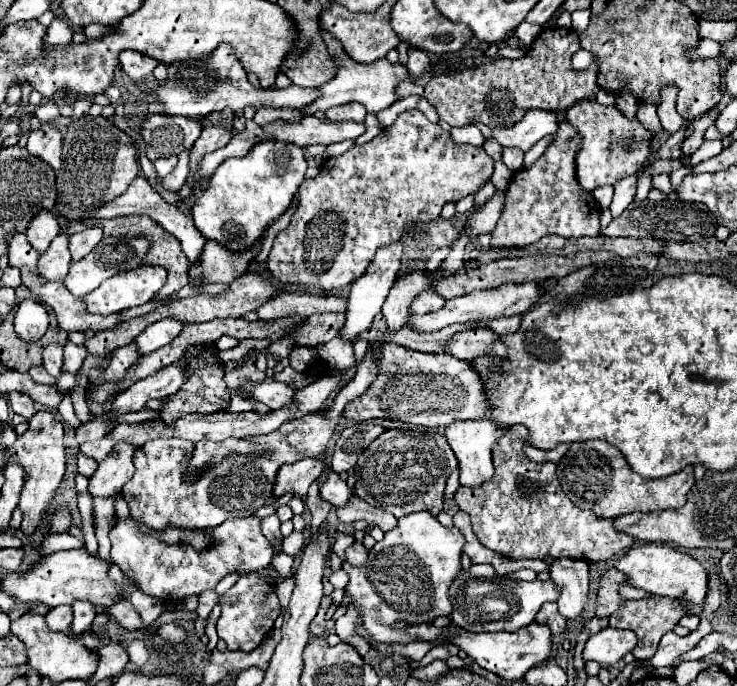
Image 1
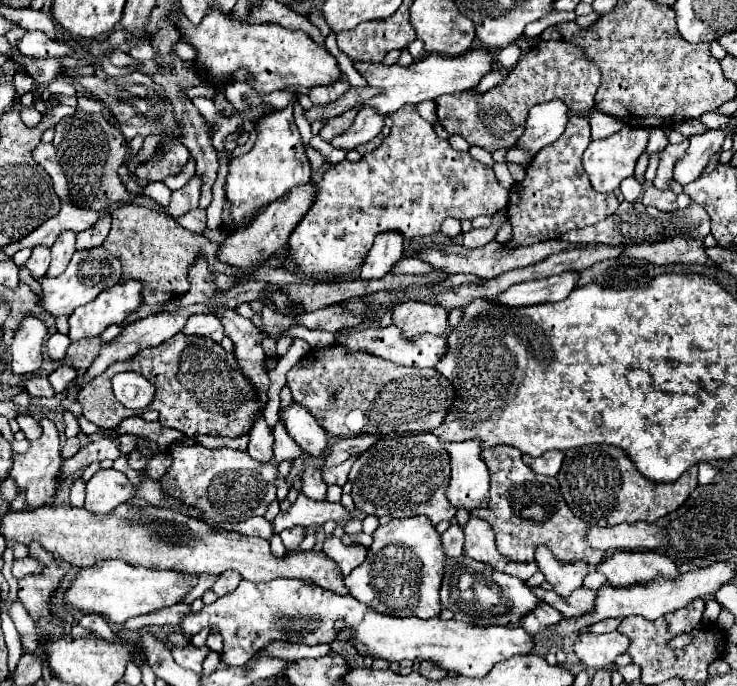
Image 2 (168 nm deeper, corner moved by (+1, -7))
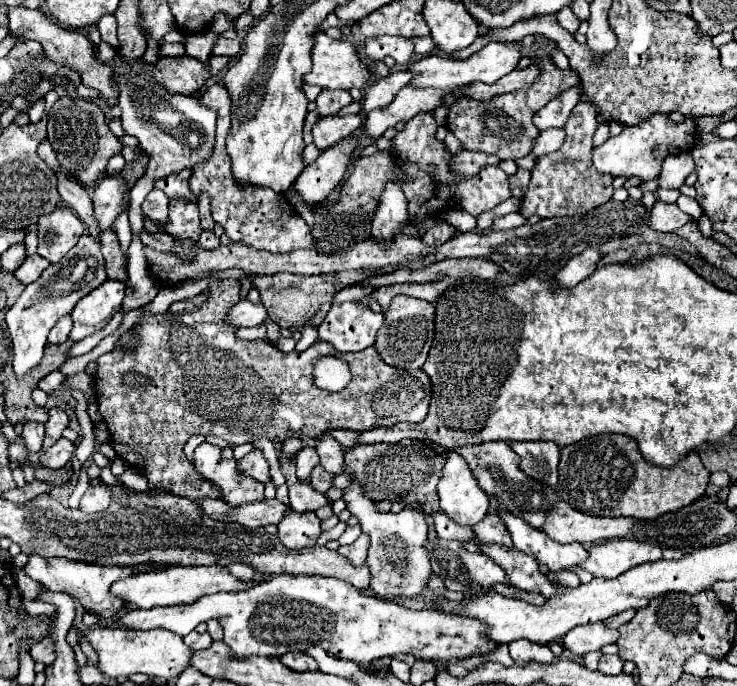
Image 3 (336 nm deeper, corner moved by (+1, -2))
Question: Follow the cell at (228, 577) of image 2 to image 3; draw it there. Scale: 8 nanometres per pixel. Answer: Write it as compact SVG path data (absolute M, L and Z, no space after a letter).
M231 564L231 566L229 566L229 572L231 572L233 576L237 576L237 578L241 578L241 580L251 580L251 578L255 576L253 568L249 568L249 566L245 566L245 564Z

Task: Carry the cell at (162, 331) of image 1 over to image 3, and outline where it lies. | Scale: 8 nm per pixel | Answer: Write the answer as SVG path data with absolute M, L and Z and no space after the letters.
M241 300L229 314L227 314L227 322L235 324L235 326L259 326L263 324L263 320L267 318L267 310L261 302L251 302L251 300Z

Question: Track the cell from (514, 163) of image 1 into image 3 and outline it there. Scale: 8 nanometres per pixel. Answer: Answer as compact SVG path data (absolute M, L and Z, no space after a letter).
M519 168L517 174L509 178L509 182L511 182L511 192L513 192L515 198L523 198L523 196L525 196L527 186L529 186L529 180L531 180L531 172L529 172L529 170L523 170L523 168Z

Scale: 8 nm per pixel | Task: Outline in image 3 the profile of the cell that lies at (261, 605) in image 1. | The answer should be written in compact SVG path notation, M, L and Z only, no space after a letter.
M273 576L267 582L255 584L249 590L241 592L217 592L211 596L203 596L193 604L179 604L179 606L165 606L165 608L149 608L137 612L129 610L119 618L119 626L131 630L153 630L153 628L167 628L179 636L187 636L195 630L195 624L207 620L219 620L225 630L225 642L237 658L249 656L283 656L287 652L297 652L297 648L307 648L311 644L321 646L329 656L353 660L361 666L371 664L383 656L395 656L399 652L413 654L419 660L453 660L453 658L467 658L471 654L489 654L497 648L493 640L485 636L485 624L473 618L445 614L439 610L409 610L395 602L377 600L371 596L363 596L351 584L341 580L323 578L323 576Z

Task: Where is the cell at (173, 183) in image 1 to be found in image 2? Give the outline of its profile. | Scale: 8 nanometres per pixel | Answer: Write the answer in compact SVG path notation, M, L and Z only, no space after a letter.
M151 183L143 189L145 195L149 195L151 199L155 199L159 205L167 205L169 203L169 197L171 197L171 189L167 189L163 183Z

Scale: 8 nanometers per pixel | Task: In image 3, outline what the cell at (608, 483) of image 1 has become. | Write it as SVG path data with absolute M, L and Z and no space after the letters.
M599 434L561 450L557 496L589 516L631 516L653 520L661 514L689 506L705 494L707 484L709 470L703 468L695 452L689 452L689 456L679 460L673 468L649 466L633 438L623 434Z

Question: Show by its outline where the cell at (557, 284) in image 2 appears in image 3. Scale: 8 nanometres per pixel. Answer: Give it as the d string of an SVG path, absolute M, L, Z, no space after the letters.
M587 248L583 254L571 258L553 278L563 286L563 288L571 288L577 286L581 280L585 280L587 276L591 276L597 268L597 260L601 260L601 252L599 248Z

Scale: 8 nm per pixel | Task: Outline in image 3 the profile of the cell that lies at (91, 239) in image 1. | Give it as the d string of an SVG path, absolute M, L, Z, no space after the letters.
M141 152L133 162L127 162L121 172L105 176L91 192L91 200L95 204L95 218L101 232L113 224L113 220L125 210L125 206L129 206L129 198L125 196L133 188L133 184L145 174L147 162L149 156Z

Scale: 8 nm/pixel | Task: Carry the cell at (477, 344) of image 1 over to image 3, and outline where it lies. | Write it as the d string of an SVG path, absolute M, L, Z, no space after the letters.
M343 302L331 304L331 310L317 332L319 340L333 344L337 352L359 352L375 342L381 326L383 314L375 314L357 302Z

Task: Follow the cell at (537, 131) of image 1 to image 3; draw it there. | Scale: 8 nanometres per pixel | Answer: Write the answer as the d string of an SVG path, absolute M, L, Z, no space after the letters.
M567 88L565 92L561 92L561 96L555 96L545 108L541 108L533 116L535 126L541 130L563 128L571 110L577 106L579 100L581 100L581 88Z

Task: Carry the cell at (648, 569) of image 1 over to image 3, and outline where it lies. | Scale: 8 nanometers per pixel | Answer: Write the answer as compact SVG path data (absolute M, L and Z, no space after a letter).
M607 540L589 548L589 558L579 568L597 578L617 578L633 566L661 558L661 548L645 540Z

